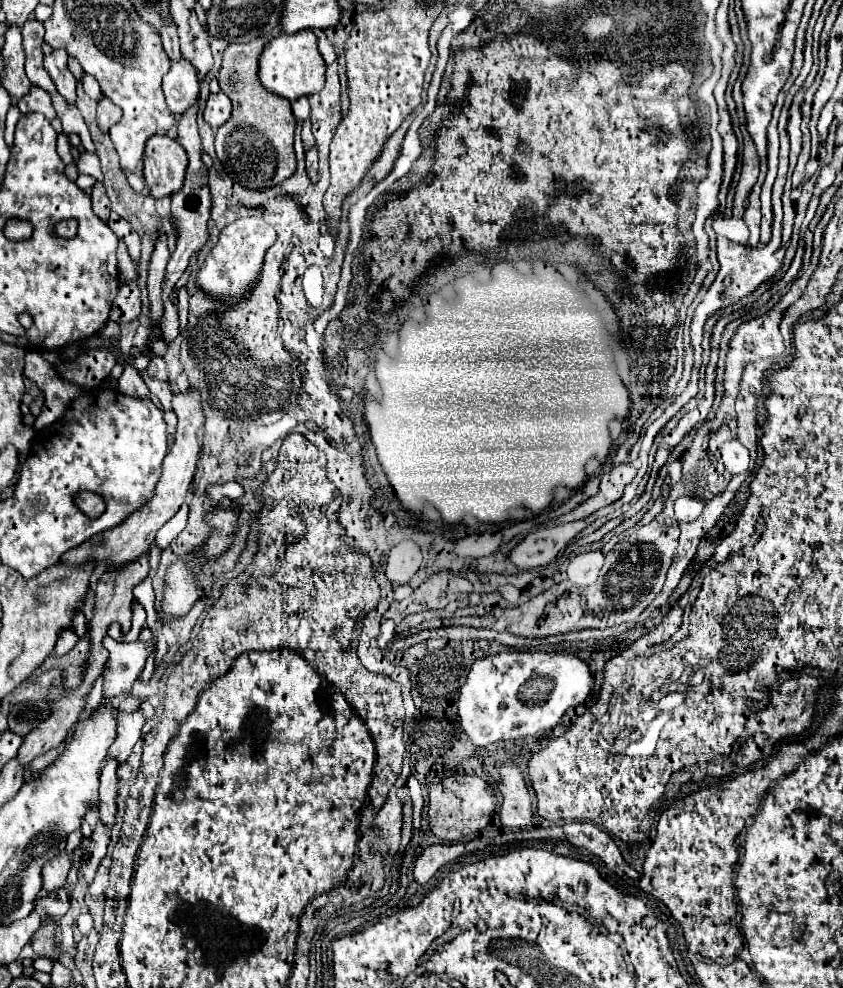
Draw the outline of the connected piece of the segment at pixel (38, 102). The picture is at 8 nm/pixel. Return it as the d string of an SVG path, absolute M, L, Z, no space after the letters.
M32 86L30 94L22 96L18 100L18 108L22 114L30 114L30 112L40 112L44 114L48 120L54 120L56 118L56 112L54 112L54 106L52 106L52 98L46 90L38 88L38 86Z

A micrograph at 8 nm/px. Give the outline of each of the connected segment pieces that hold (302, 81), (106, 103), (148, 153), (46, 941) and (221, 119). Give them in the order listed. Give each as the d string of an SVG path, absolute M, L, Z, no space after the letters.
M282 32L280 36L272 38L262 56L260 56L260 82L264 88L270 92L288 98L288 100L298 100L300 96L310 96L318 92L324 86L324 74L326 74L326 64L318 52L318 38L316 34L310 32L296 32L296 34L286 34Z
M100 96L98 100L98 112L96 112L96 122L102 132L108 132L112 124L116 124L122 118L122 110L106 96Z
M154 134L144 150L144 180L154 198L176 194L184 184L186 150L166 134Z
M44 916L42 928L38 928L38 932L34 932L34 938L30 940L30 946L34 948L34 952L36 952L38 956L46 956L46 958L58 956L54 934L56 934L54 920L52 920L50 916Z
M222 92L210 94L206 108L204 108L204 122L210 124L212 128L218 128L230 118L230 100Z

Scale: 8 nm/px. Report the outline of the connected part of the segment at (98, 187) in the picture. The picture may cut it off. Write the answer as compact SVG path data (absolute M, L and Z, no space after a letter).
M96 182L96 184L94 184L90 198L92 198L92 210L94 210L94 214L96 214L100 220L106 222L106 220L108 220L108 214L110 214L110 200L108 200L108 196L106 196L106 188L104 188L102 182Z

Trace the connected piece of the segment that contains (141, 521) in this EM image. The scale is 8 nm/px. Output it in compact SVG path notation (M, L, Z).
M188 388L186 392L176 394L172 398L172 410L178 416L178 428L176 428L174 444L170 446L170 450L166 454L166 460L162 462L162 474L160 474L160 480L158 480L158 484L154 488L152 500L148 500L142 508L132 512L116 528L110 528L106 532L94 534L90 540L80 544L78 548L68 550L62 556L64 564L86 564L90 560L96 560L98 564L104 564L106 568L120 568L120 566L124 566L128 562L134 562L142 552L146 552L150 548L150 544L154 544L156 532L178 512L178 508L186 500L188 486L194 480L194 470L196 470L196 462L198 462L198 456L200 456L198 430L204 424L200 392L196 388Z

